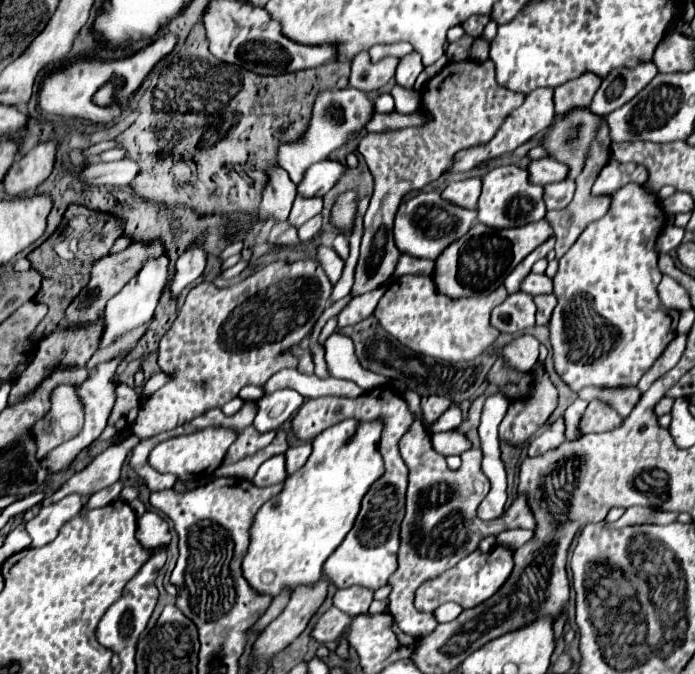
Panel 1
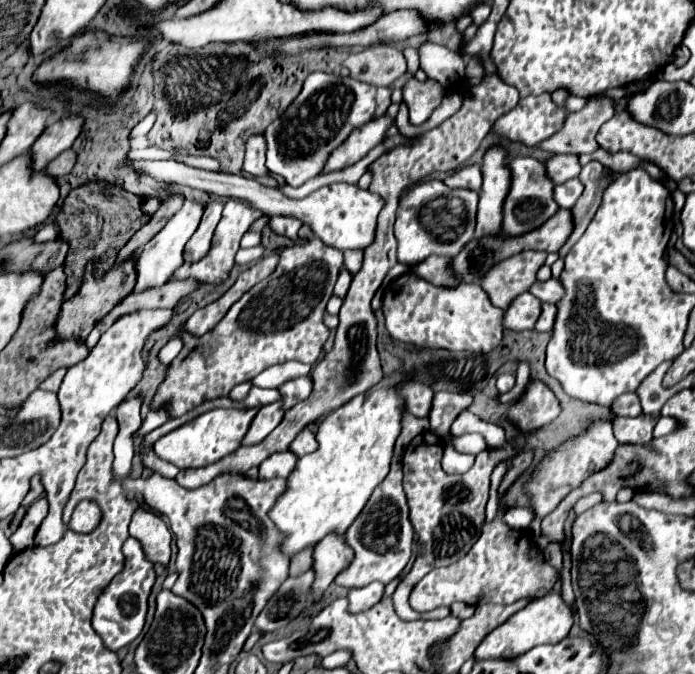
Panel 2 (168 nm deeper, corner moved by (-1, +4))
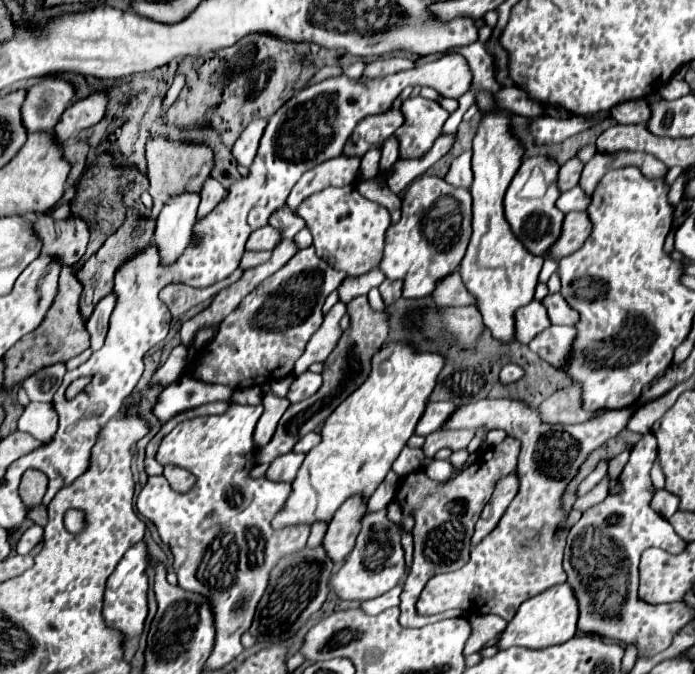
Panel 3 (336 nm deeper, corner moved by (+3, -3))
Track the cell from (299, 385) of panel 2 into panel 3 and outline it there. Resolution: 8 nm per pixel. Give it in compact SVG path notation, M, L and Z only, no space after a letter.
M305 371L299 377L295 377L295 381L291 383L289 393L287 393L287 399L291 403L299 403L299 401L311 397L313 393L317 393L319 387L321 387L321 383L323 383L323 377L319 373Z

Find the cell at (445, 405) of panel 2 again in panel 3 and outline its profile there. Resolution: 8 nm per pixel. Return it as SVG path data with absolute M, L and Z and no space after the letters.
M481 399L457 407L451 419L445 421L445 429L502 429L521 441L521 465L517 465L519 491L491 535L471 551L471 559L465 567L429 579L417 601L417 611L421 615L435 615L461 607L475 615L495 613L505 621L511 621L523 601L563 583L567 575L561 561L569 531L563 527L567 519L567 511L563 509L565 489L583 461L607 439L619 435L627 427L635 409L637 407L633 405L619 411L605 411L601 417L587 423L563 425L543 423L535 407L515 399Z

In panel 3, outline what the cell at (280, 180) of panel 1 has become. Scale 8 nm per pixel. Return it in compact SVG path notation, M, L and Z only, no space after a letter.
M253 119L253 121L243 129L243 133L239 135L239 139L235 141L235 145L233 145L231 151L233 151L233 155L235 155L235 159L237 159L239 165L249 167L249 165L253 163L253 157L255 157L255 153L257 153L259 139L261 139L261 135L263 135L263 131L265 131L265 125L267 125L265 119Z

